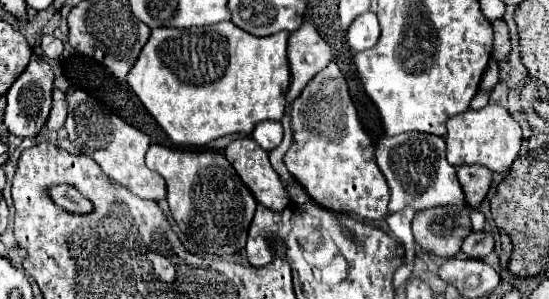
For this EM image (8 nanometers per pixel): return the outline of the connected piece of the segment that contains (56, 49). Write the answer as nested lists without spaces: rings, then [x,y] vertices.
[[[50,34],[42,36],[42,42],[40,42],[40,46],[42,46],[42,52],[44,52],[44,56],[46,56],[46,58],[50,58],[50,60],[58,60],[58,58],[62,56],[62,50],[64,50],[62,42],[60,42],[58,38],[50,36]]]

